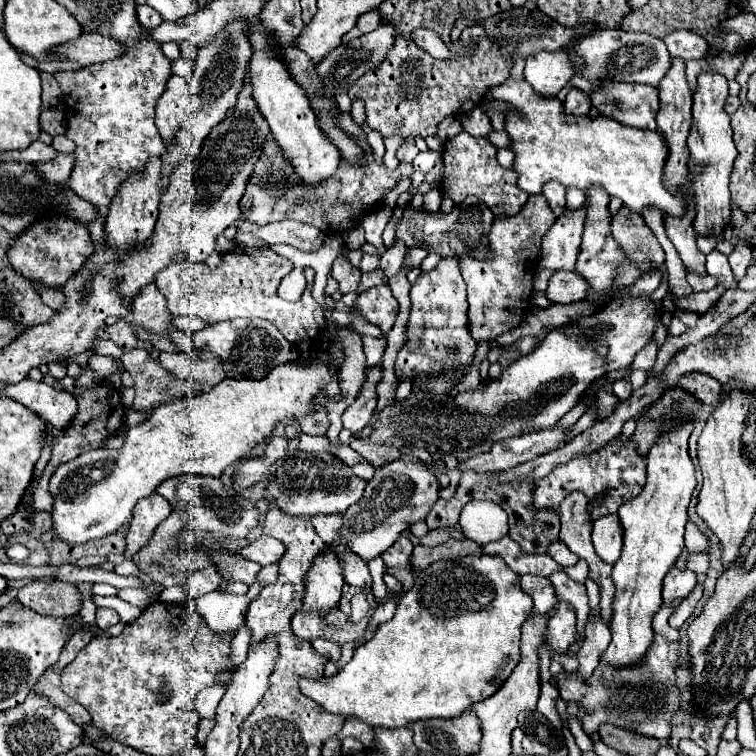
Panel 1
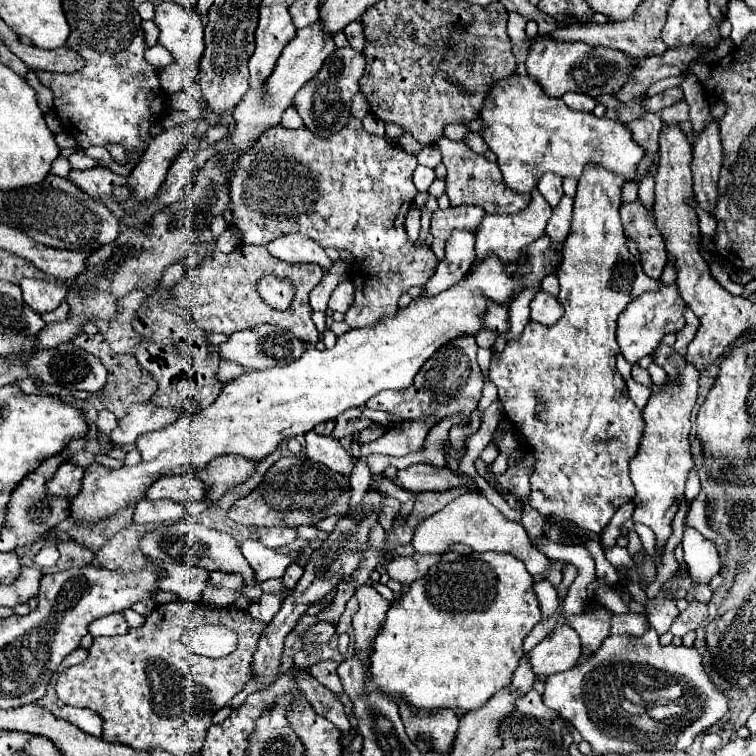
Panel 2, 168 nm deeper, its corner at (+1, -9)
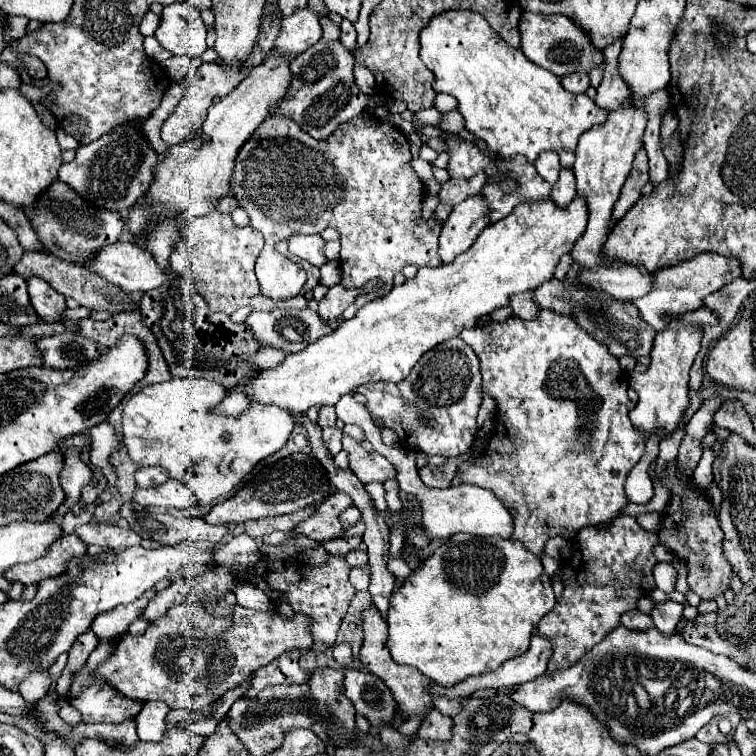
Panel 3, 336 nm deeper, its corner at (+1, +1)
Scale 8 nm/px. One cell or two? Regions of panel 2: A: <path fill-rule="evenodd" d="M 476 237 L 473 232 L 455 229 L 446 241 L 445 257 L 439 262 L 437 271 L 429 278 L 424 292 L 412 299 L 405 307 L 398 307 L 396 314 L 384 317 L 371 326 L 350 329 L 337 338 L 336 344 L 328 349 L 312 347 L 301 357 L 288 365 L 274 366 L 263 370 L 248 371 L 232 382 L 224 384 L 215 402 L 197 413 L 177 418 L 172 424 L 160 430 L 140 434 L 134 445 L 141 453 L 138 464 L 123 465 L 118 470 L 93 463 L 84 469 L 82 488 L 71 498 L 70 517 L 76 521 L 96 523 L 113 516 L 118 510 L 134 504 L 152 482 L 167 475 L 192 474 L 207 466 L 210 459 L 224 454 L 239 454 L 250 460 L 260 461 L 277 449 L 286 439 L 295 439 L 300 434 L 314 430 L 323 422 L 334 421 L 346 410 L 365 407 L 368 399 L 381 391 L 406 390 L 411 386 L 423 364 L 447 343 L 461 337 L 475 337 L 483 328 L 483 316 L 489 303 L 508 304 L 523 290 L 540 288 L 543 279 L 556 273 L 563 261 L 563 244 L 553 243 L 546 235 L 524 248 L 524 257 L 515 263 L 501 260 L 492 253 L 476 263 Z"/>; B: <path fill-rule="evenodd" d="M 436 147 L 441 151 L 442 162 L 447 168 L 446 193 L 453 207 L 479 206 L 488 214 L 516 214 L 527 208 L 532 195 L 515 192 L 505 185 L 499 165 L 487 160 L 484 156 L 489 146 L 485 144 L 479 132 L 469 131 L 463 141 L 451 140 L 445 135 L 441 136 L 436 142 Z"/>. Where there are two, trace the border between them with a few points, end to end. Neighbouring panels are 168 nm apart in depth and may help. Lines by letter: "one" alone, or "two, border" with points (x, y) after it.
A: two, border (475, 262), (459, 281), (456, 281), (442, 292), (432, 295), (423, 293)
B: two, border (462, 141), (471, 149), (483, 155)

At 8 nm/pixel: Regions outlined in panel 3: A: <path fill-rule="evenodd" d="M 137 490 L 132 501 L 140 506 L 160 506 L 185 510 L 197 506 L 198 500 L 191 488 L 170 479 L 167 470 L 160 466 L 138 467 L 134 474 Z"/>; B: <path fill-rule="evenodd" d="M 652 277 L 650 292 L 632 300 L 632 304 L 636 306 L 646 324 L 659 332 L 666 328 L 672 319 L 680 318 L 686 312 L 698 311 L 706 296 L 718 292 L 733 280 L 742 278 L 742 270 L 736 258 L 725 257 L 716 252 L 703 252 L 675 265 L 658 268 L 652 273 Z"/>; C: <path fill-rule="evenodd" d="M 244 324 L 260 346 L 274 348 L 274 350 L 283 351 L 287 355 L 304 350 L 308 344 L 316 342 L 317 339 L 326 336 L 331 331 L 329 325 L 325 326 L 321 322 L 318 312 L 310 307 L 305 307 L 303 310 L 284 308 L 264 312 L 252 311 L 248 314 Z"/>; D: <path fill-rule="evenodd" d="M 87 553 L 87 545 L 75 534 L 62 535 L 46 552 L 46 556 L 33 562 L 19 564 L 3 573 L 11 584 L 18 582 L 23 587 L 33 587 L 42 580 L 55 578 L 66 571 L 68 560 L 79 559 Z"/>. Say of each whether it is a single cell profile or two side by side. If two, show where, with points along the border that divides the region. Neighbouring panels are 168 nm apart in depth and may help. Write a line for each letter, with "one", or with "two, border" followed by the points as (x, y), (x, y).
A: two, border (169, 479), (156, 486), (137, 487)
B: one
C: one
D: one

